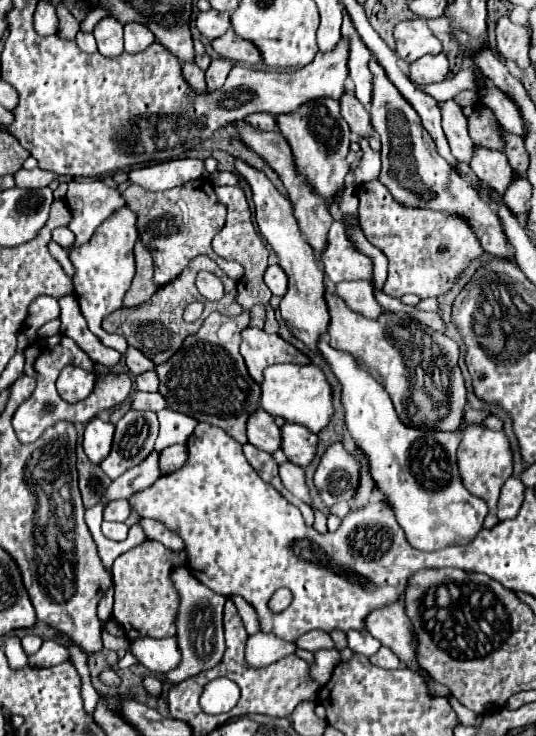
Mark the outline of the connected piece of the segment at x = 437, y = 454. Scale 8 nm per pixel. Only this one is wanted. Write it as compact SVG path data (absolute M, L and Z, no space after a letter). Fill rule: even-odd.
M325 337L319 341L319 351L341 383L345 425L357 447L361 447L367 455L375 485L385 493L385 499L393 507L397 523L403 527L407 541L419 551L437 551L449 545L469 543L483 527L487 505L483 499L473 497L463 487L457 471L455 451L465 427L481 423L487 413L465 407L459 431L451 433L407 427L395 415L387 391L373 379L371 373L361 369L349 353L333 349Z

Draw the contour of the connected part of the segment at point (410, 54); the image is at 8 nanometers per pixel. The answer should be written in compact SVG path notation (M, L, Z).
M411 19L397 23L393 37L395 37L395 53L405 63L413 63L427 53L431 55L441 53L441 43L429 31L425 19Z

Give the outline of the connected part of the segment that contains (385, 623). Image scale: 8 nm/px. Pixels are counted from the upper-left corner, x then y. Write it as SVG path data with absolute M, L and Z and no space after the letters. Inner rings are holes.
M401 601L373 609L365 617L365 629L395 655L399 655L399 659L407 667L419 667L415 659L415 635L411 631L411 621L407 619Z

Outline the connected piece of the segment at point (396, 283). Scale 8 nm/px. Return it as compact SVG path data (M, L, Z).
M369 181L357 187L359 197L359 221L361 231L377 249L381 249L389 261L389 277L383 293L401 297L413 293L421 299L437 297L451 289L457 275L473 261L483 255L483 249L467 223L459 217L451 217L439 211L409 209L391 197L387 187L379 181Z

